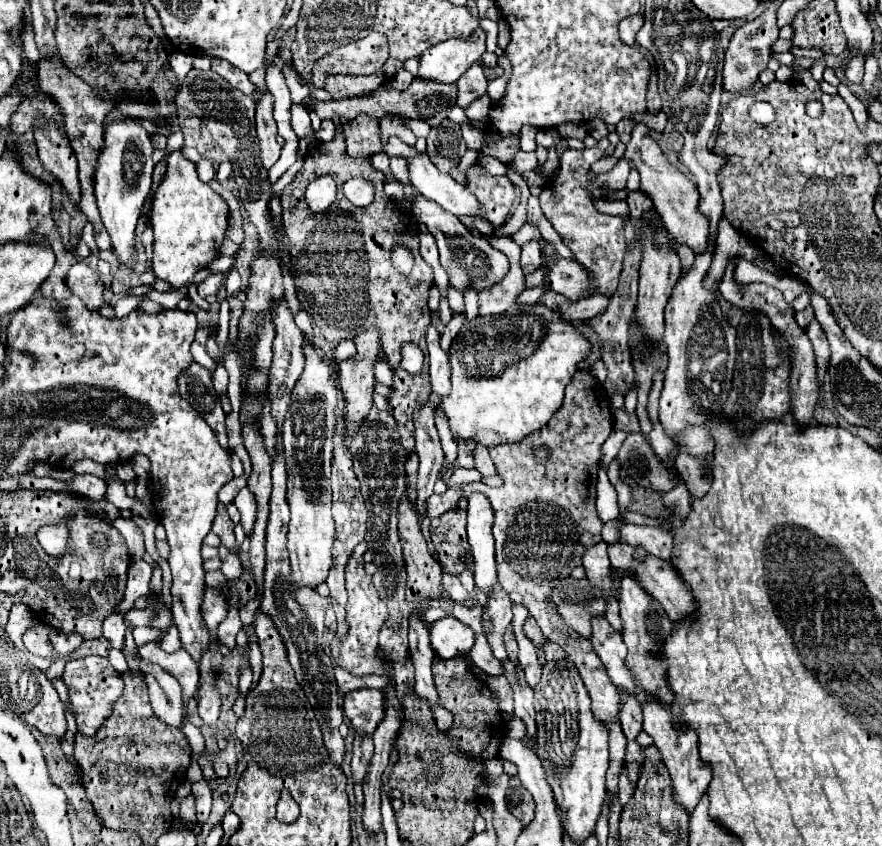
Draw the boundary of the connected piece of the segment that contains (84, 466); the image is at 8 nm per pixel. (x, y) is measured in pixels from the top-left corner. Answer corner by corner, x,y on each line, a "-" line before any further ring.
82,458
82,460
76,460
72,470
76,474
84,474
84,472
90,472
90,474
98,474
100,478
104,478
104,468
102,464
96,464
94,460
88,460
88,458

